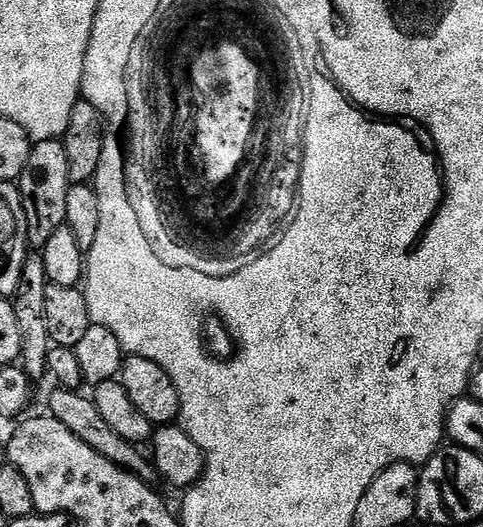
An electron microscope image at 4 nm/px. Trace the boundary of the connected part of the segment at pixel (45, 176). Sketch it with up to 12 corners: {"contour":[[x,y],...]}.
{"contour":[[33,143],[17,180],[35,249],[64,226],[67,153]]}

